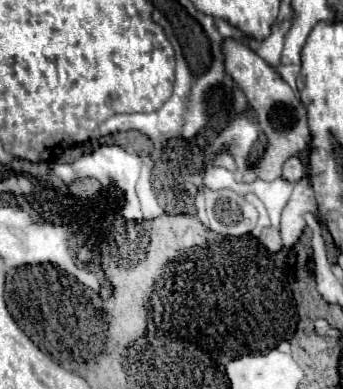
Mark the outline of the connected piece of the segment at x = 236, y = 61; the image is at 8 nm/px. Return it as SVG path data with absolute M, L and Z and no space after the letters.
M225 39L221 51L223 51L223 59L225 59L225 71L243 89L249 105L257 113L257 119L259 119L259 125L261 125L263 133L269 139L269 147L267 147L265 155L261 157L255 173L263 181L275 181L275 179L281 177L283 163L289 157L293 157L295 153L301 153L309 147L311 135L309 135L309 129L307 129L305 109L303 109L301 101L295 97L295 93L291 91L291 87L255 51L241 45L239 41L235 43L235 39Z

